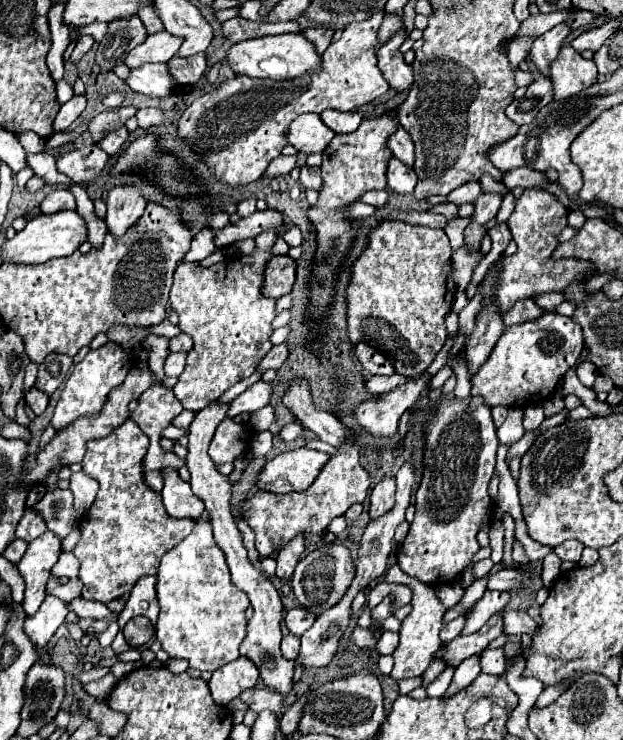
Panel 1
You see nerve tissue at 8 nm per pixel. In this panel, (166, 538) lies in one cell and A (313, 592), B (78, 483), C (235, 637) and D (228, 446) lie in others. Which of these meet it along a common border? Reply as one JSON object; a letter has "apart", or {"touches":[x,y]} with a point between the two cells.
{"A":"apart","B":{"touches":[95,493]},"C":{"touches":[173,546]},"D":"apart"}

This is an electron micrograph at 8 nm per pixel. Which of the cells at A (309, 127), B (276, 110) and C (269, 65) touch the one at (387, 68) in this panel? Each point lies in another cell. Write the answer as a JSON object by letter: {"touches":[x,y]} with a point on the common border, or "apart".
{"A":"apart","B":{"touches":[380,70]},"C":"apart"}

